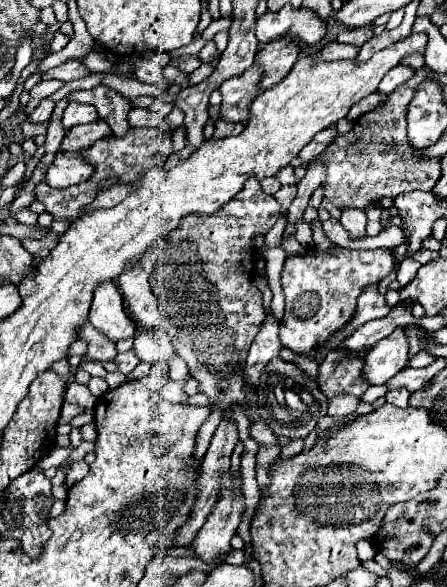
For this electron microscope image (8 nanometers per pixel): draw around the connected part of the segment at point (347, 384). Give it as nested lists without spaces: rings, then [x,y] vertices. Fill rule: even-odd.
[[[338,348],[324,356],[318,364],[318,386],[326,398],[334,398],[338,394],[354,394],[362,396],[366,392],[366,382],[358,378],[362,370],[362,358],[358,354],[348,354]]]

